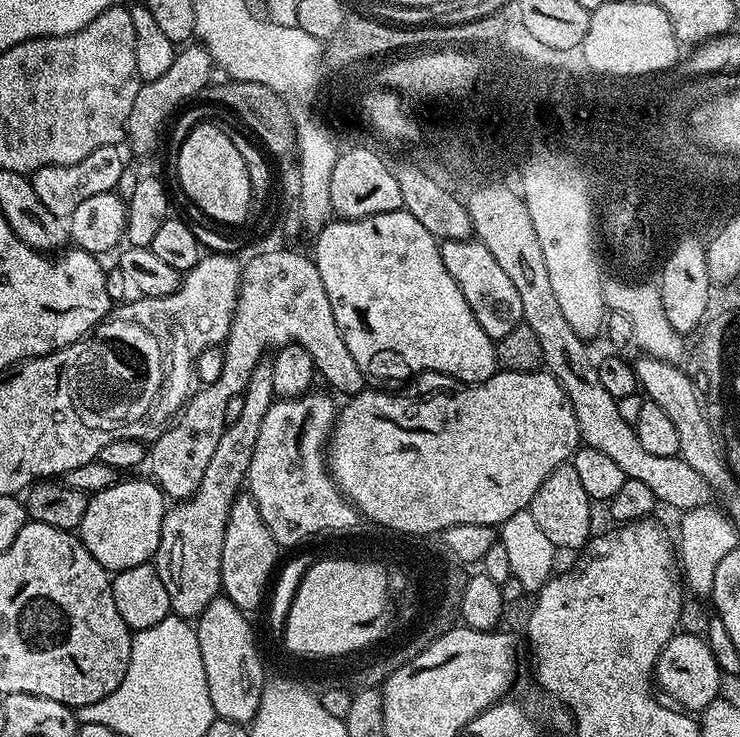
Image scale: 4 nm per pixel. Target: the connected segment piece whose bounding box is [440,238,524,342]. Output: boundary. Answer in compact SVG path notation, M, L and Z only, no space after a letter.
M475 238L467 240L445 240L440 244L442 266L458 282L458 290L462 290L462 298L474 310L474 318L478 318L478 326L486 330L486 334L493 340L506 338L514 326L522 323L522 301L518 298L518 289L512 285L510 278L503 272L502 266L486 246Z

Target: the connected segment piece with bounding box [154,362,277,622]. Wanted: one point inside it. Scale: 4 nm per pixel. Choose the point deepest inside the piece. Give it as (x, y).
(189, 558)

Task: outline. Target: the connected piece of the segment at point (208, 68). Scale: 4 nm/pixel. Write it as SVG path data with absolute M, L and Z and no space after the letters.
M192 42L177 51L166 74L141 83L138 95L134 98L134 106L130 110L126 133L127 143L132 143L132 148L138 155L144 156L147 152L155 150L156 135L163 130L164 123L175 114L176 107L183 100L188 100L191 96L199 97L204 89L209 87L213 79L212 68L214 69L214 61L207 48L199 42Z

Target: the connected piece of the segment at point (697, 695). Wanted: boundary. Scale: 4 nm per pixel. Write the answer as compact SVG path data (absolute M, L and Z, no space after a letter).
M684 630L677 631L660 651L654 680L659 691L661 693L664 691L663 695L673 705L692 714L700 714L722 692L722 673L714 654L711 653L707 639L703 635L695 636L694 633L684 632Z

